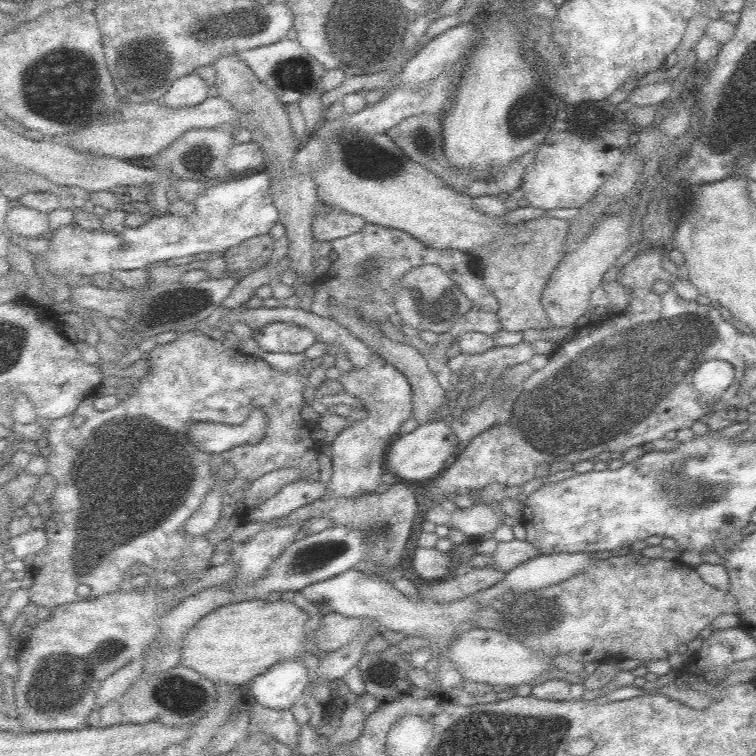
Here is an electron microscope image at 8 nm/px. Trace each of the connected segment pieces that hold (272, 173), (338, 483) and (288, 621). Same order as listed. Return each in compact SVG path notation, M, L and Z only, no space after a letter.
M222 56L211 65L216 70L216 80L212 80L212 86L218 86L218 96L228 100L234 109L238 111L239 126L248 128L252 132L252 140L258 144L264 154L264 162L257 170L250 173L266 172L269 175L270 193L273 204L276 206L279 222L286 229L289 250L287 257L290 258L290 267L298 276L303 278L304 283L318 283L318 277L313 273L315 264L313 259L313 221L319 199L317 198L317 185L313 177L304 175L294 169L294 157L298 152L297 144L300 140L294 137L290 125L289 113L286 104L282 102L275 92L272 92L264 82L260 82L254 71L243 61L240 56Z
M372 352L372 360L366 366L362 368L353 366L351 371L342 372L339 378L346 392L361 400L365 406L362 409L367 412L366 418L352 421L350 426L341 430L334 439L329 440L331 464L333 465L332 478L329 478L331 480L329 492L335 496L350 498L372 492L383 482L387 473L384 448L388 448L388 444L393 442L403 422L412 417L412 387L406 375L377 352Z
M243 600L212 610L184 634L181 645L183 666L196 670L215 685L240 687L251 684L278 662L300 659L310 650L309 636L304 631L308 614L286 600L266 602Z

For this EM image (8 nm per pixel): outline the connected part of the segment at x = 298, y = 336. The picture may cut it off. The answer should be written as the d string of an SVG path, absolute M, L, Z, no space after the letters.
M274 322L253 331L253 338L263 352L304 353L316 342L316 336L308 328L286 322Z

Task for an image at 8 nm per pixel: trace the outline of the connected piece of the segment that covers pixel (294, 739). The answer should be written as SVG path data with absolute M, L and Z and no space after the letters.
M254 704L249 716L249 731L260 729L268 733L272 739L284 742L290 748L296 748L302 726L295 720L290 709L268 709Z

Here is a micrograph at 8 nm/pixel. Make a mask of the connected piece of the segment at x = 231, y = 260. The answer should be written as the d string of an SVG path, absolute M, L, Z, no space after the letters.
M267 233L227 249L222 254L226 264L226 277L241 279L255 269L266 266L273 254L274 244L274 238Z

